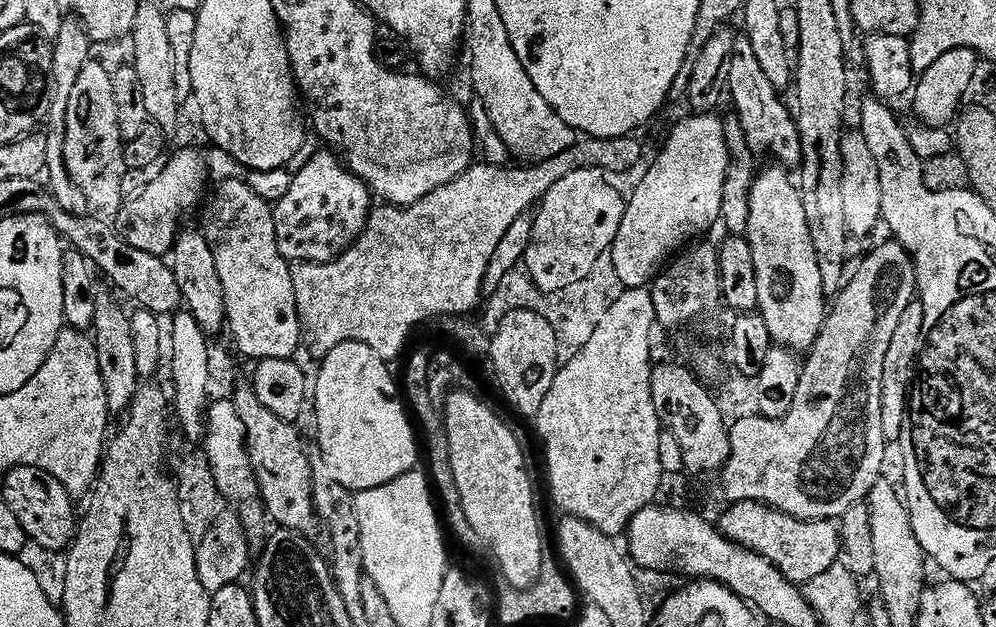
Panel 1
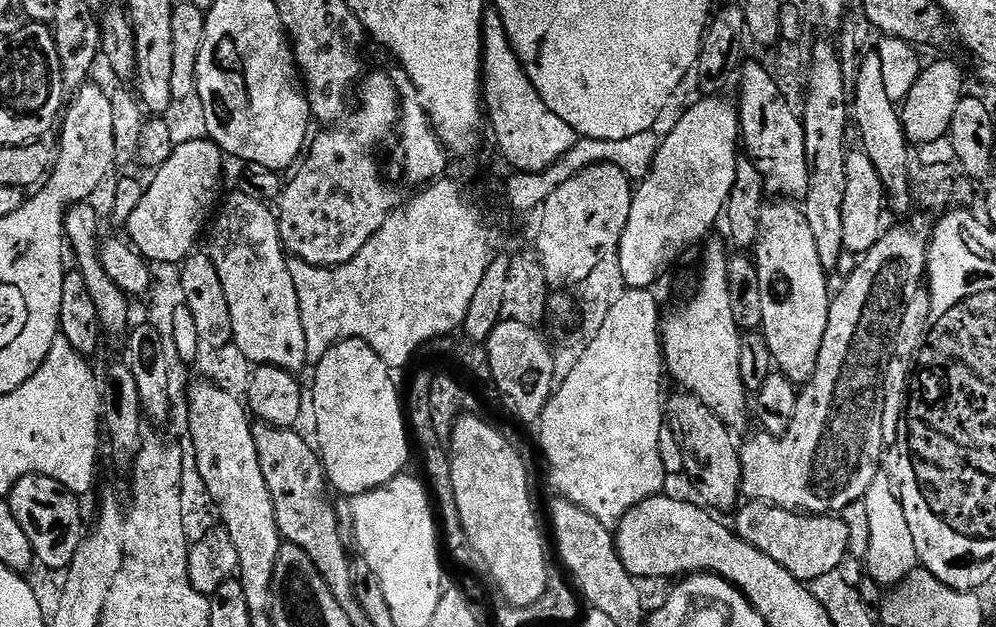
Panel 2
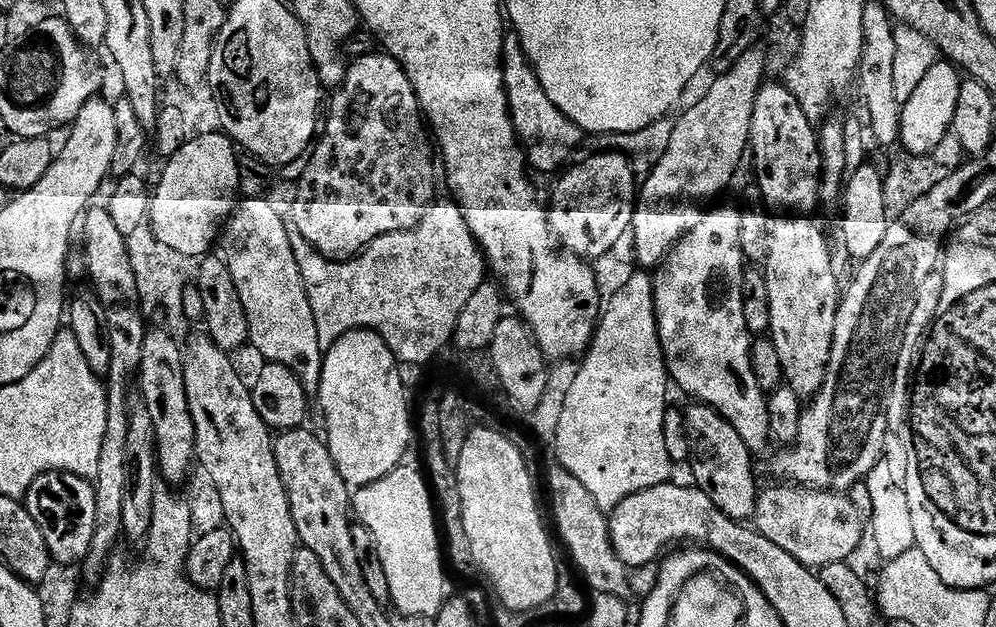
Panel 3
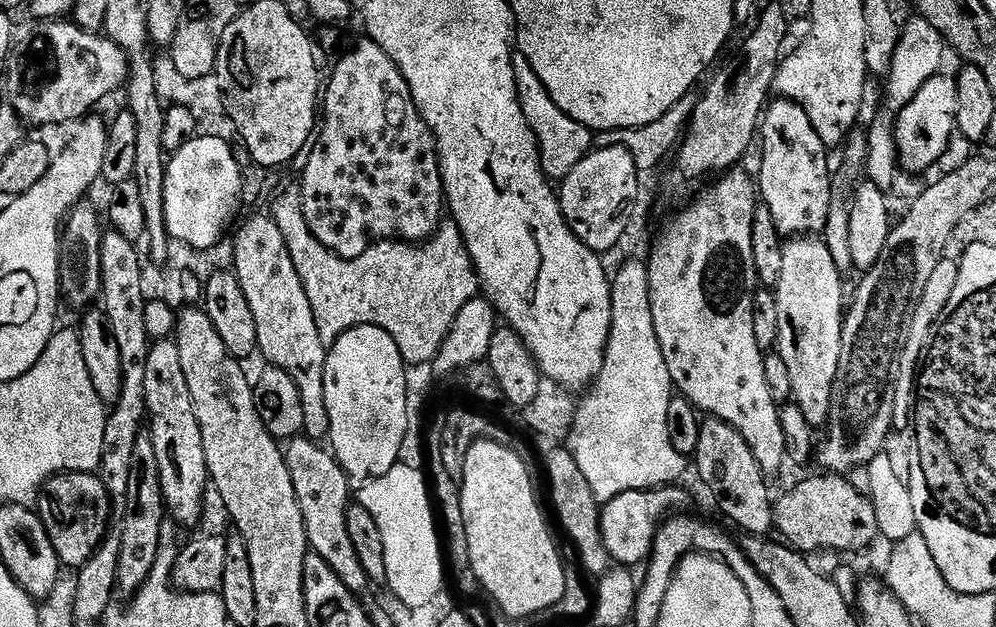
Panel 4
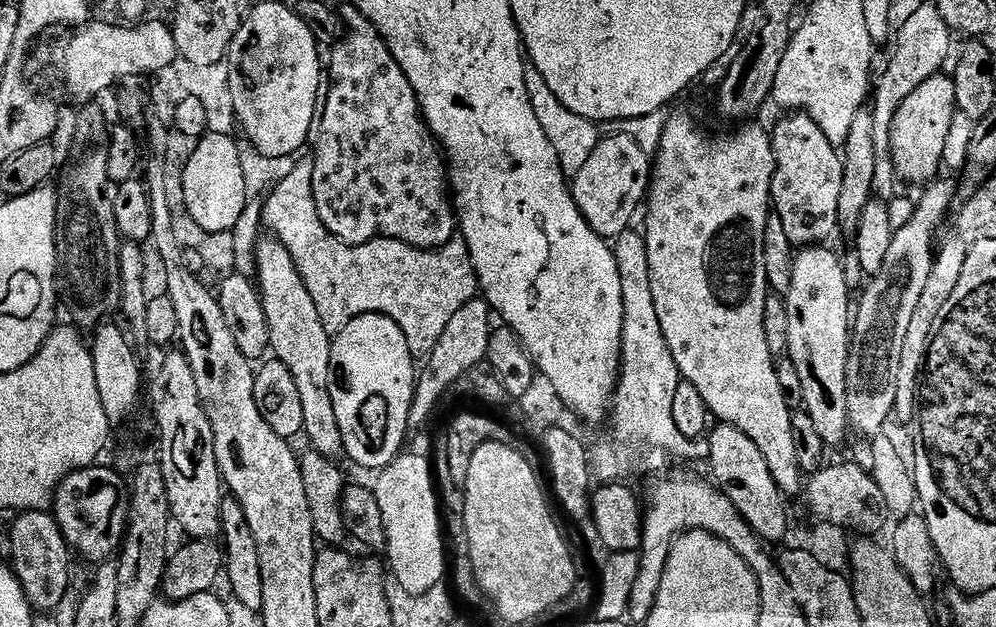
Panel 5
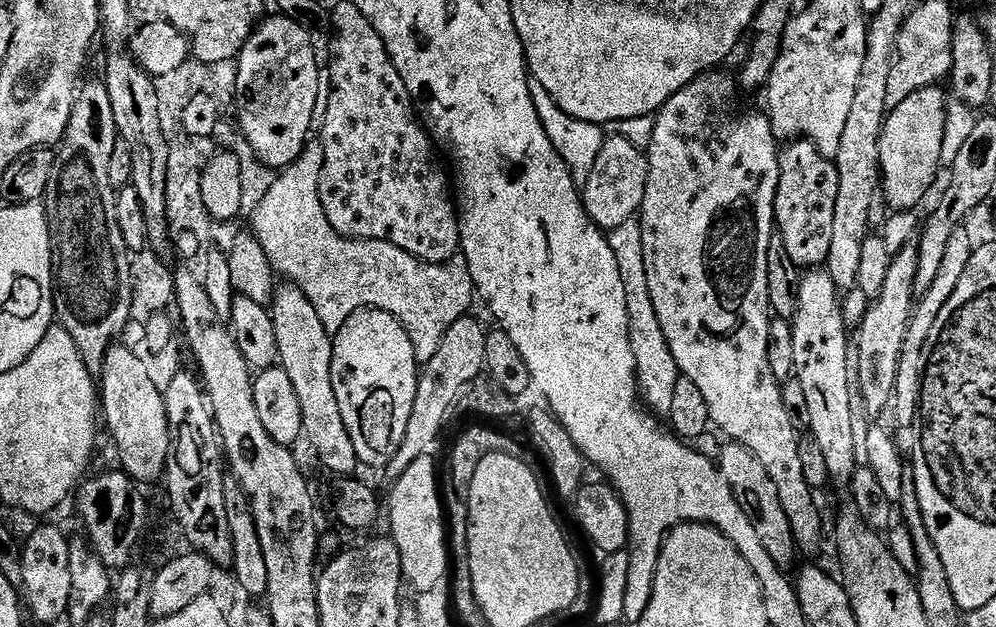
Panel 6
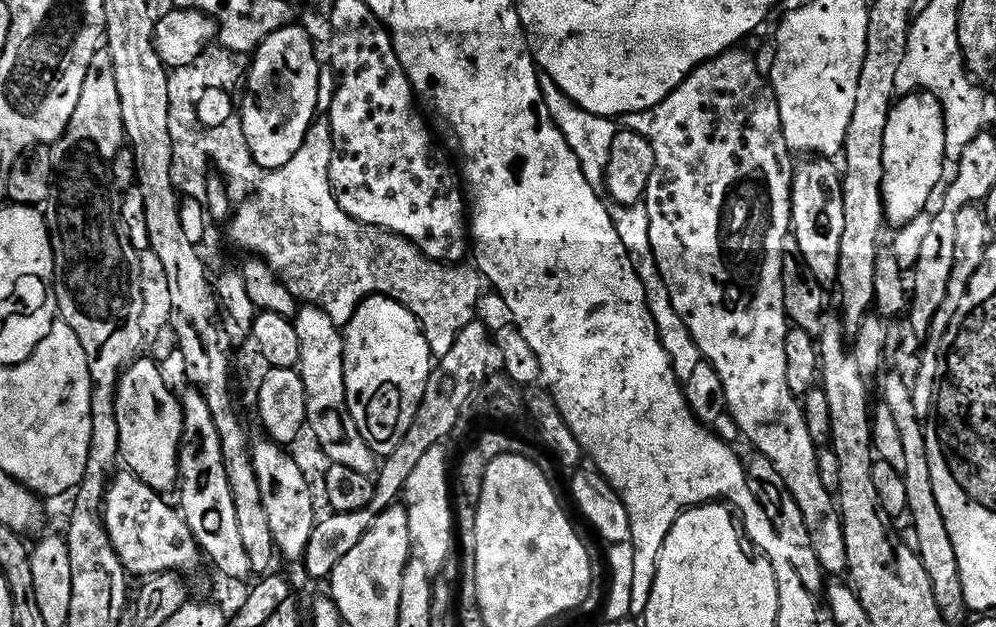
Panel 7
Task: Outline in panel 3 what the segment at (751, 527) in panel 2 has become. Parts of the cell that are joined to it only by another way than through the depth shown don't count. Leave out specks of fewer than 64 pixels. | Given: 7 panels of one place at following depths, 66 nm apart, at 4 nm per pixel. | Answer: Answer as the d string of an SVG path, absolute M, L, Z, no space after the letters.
M788 486L792 488L768 488L756 498L754 527L774 546L782 546L790 558L819 570L827 564L842 564L851 561L852 555L866 540L866 516L856 509L847 495L839 492L821 492L819 488Z

